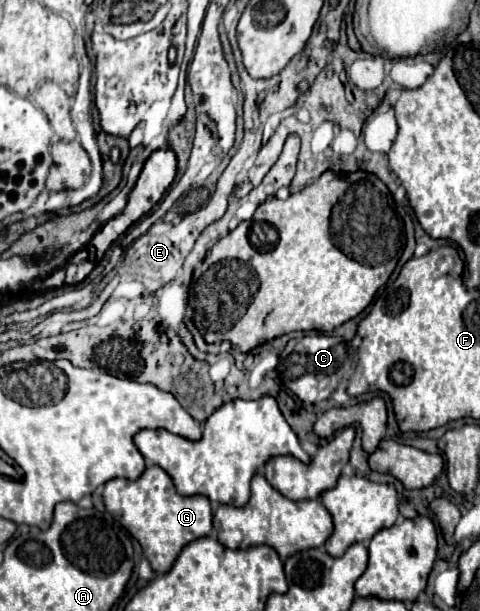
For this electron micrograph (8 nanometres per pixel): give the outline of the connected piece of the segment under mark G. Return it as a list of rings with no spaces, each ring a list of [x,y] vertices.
[[[150,466],[138,480],[112,478],[104,484],[102,494],[106,510],[118,518],[118,522],[142,544],[144,556],[148,558],[154,572],[168,572],[172,560],[180,554],[180,548],[188,540],[212,534],[212,506],[202,494],[182,496],[176,492],[172,478],[160,468]]]

